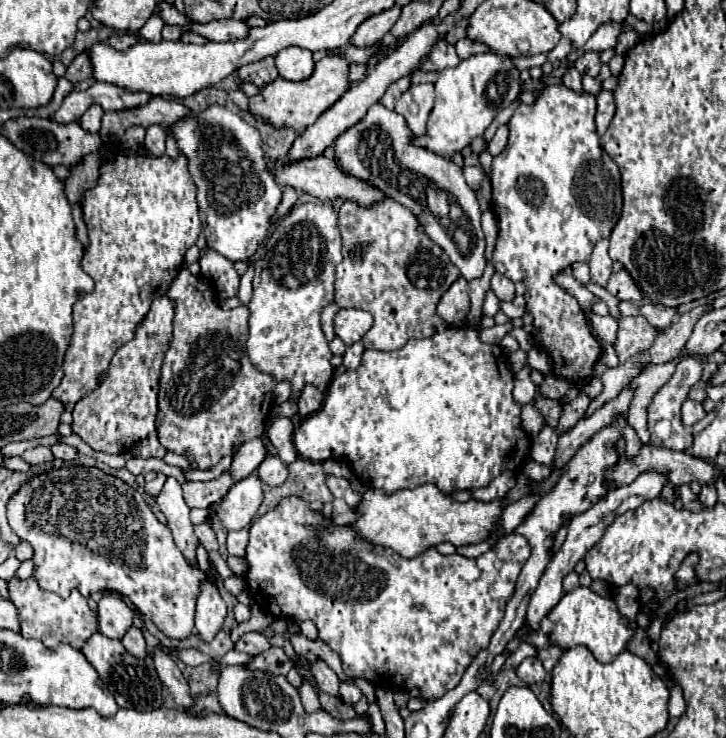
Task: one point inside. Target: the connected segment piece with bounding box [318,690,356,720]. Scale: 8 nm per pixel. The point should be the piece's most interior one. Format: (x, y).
(335, 706)

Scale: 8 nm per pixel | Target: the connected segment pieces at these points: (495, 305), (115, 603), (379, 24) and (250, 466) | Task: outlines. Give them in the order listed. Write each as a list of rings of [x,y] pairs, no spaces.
[[[488,290],[484,306],[482,306],[482,314],[484,316],[494,316],[498,310],[500,310],[500,300],[496,298],[496,294],[492,290]]]
[[[104,594],[98,602],[98,618],[100,618],[100,632],[108,638],[120,640],[132,626],[134,612],[124,604],[122,598],[114,594]]]
[[[394,6],[390,10],[376,14],[376,16],[370,16],[368,20],[364,20],[358,26],[354,36],[350,38],[350,44],[352,46],[374,46],[374,44],[378,44],[382,40],[382,36],[394,26],[400,12],[402,12],[402,6]]]
[[[254,438],[244,442],[238,452],[232,456],[232,464],[230,464],[230,474],[234,474],[234,480],[242,480],[248,474],[252,474],[260,462],[266,458],[266,446],[262,442],[262,438]]]

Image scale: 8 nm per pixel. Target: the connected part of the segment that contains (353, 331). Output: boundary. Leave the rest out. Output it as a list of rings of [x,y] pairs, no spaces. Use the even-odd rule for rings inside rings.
[[[340,310],[334,318],[334,330],[342,338],[346,346],[362,340],[362,336],[370,330],[372,316],[364,310]]]

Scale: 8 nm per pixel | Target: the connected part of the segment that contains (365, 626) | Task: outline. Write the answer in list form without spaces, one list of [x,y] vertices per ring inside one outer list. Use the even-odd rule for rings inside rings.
[[[290,496],[284,498],[274,510],[266,512],[262,518],[258,518],[252,528],[250,528],[250,542],[246,548],[246,562],[248,562],[248,572],[246,572],[246,580],[248,580],[248,588],[252,598],[262,604],[264,608],[268,608],[276,618],[296,618],[298,622],[302,620],[312,620],[318,626],[318,634],[320,638],[342,658],[342,668],[344,674],[350,678],[366,678],[372,686],[376,688],[390,688],[390,690],[410,690],[410,688],[420,688],[422,698],[426,700],[436,700],[440,696],[444,696],[448,690],[452,690],[454,686],[458,686],[462,674],[466,672],[466,668],[470,666],[470,662],[474,660],[474,656],[488,648],[492,634],[496,632],[502,614],[504,614],[504,606],[506,602],[512,598],[514,594],[514,586],[518,580],[518,574],[526,562],[526,558],[530,558],[530,544],[526,542],[526,538],[522,538],[520,534],[512,532],[506,534],[498,540],[498,544],[494,544],[486,554],[478,556],[478,558],[466,558],[460,554],[450,554],[450,556],[442,556],[436,548],[428,548],[424,554],[416,556],[416,558],[402,558],[400,554],[392,552],[390,548],[382,548],[382,546],[372,546],[366,540],[358,538],[356,532],[348,526],[338,528],[332,524],[330,518],[324,518],[320,512],[314,512],[308,508],[308,504],[302,498]]]

